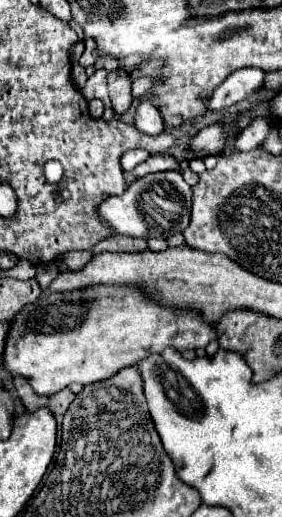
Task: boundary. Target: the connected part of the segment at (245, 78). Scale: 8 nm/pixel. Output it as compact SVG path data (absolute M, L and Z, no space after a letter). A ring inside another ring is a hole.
M253 67L251 69L239 69L237 73L231 73L219 85L219 89L213 91L211 101L209 101L209 109L221 111L221 109L227 109L227 107L247 99L249 95L261 91L263 79L265 79L263 69L253 69Z

